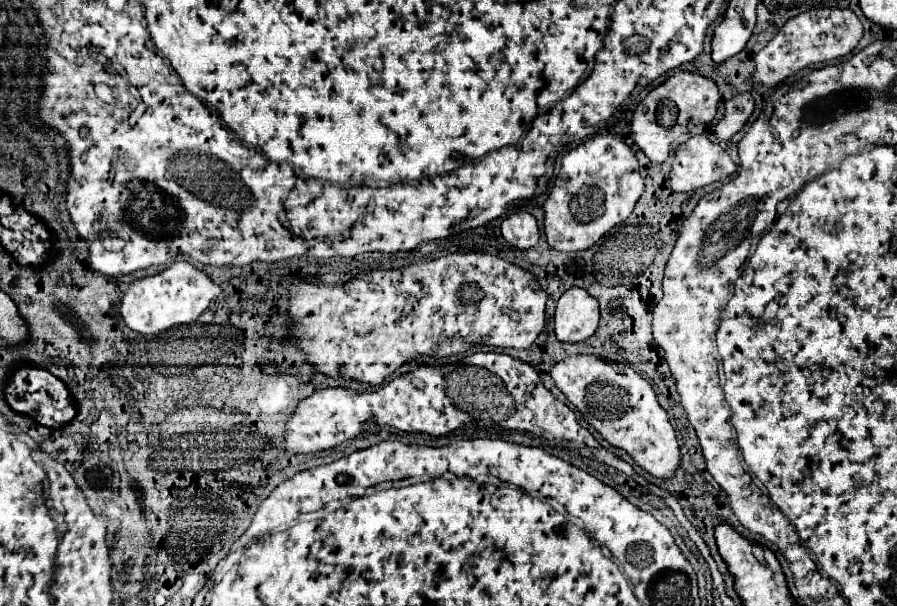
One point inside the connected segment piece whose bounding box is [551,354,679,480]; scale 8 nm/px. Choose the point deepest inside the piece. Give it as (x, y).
(615, 400)

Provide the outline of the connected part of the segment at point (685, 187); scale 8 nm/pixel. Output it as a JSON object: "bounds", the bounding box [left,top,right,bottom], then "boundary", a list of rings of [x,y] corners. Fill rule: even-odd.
{"bounds":[669,134,737,192],"boundary":[[[699,134],[699,136],[689,138],[675,150],[675,162],[673,162],[673,168],[669,174],[669,182],[675,192],[691,192],[691,190],[703,188],[711,182],[723,180],[723,178],[731,176],[735,170],[737,170],[737,164],[731,160],[727,150],[721,144],[709,140],[707,134]]]}

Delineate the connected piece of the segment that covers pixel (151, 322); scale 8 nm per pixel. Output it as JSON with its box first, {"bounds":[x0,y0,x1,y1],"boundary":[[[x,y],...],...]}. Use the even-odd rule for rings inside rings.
{"bounds":[121,262,219,334],"boundary":[[[175,262],[173,266],[155,276],[133,282],[123,296],[121,316],[131,330],[141,334],[155,334],[173,326],[195,322],[205,312],[209,302],[217,296],[219,288],[207,278],[205,272],[197,270],[189,262]]]}

